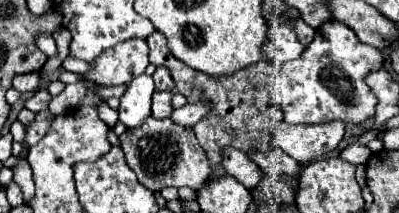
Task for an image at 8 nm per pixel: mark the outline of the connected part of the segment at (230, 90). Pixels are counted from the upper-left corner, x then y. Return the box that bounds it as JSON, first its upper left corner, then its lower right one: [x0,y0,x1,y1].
[146,31,284,181]

